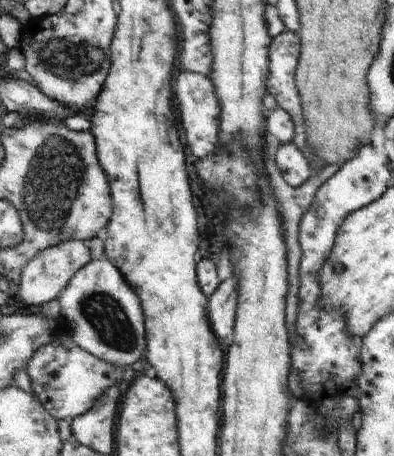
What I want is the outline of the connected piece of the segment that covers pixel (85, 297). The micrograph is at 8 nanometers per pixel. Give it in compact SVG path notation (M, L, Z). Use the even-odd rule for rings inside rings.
M108 259L91 260L75 272L68 286L55 299L60 304L64 332L72 342L96 358L120 368L137 362L147 352L140 298Z

